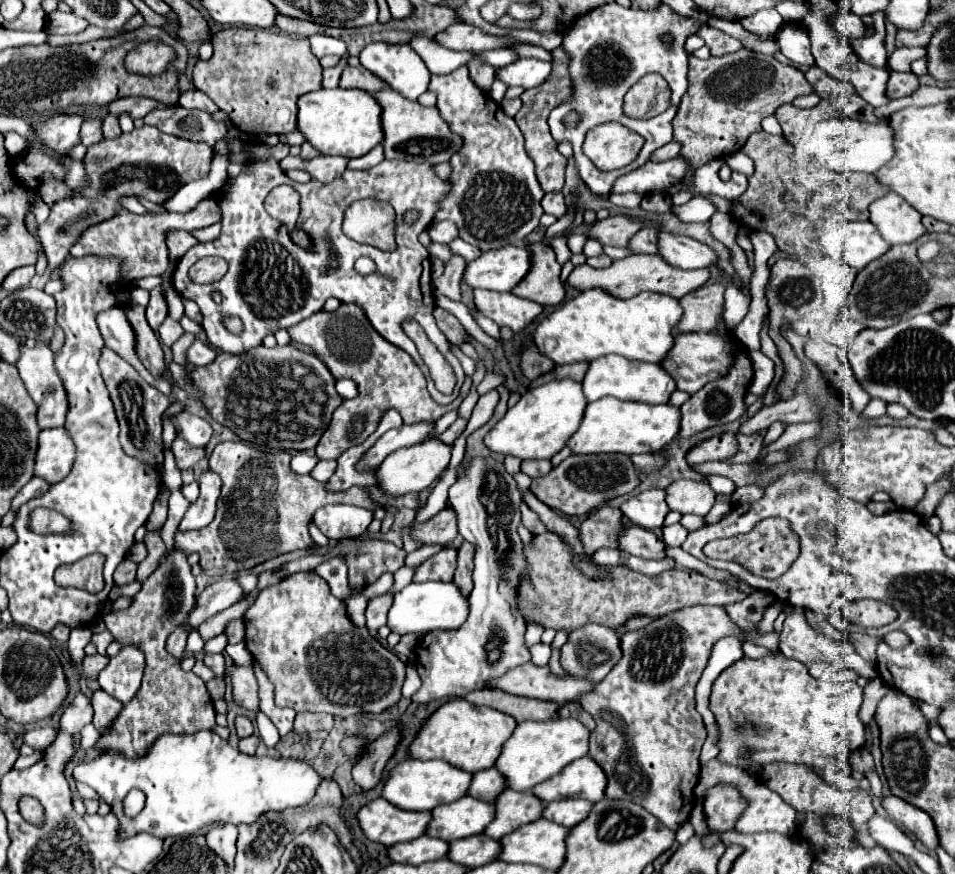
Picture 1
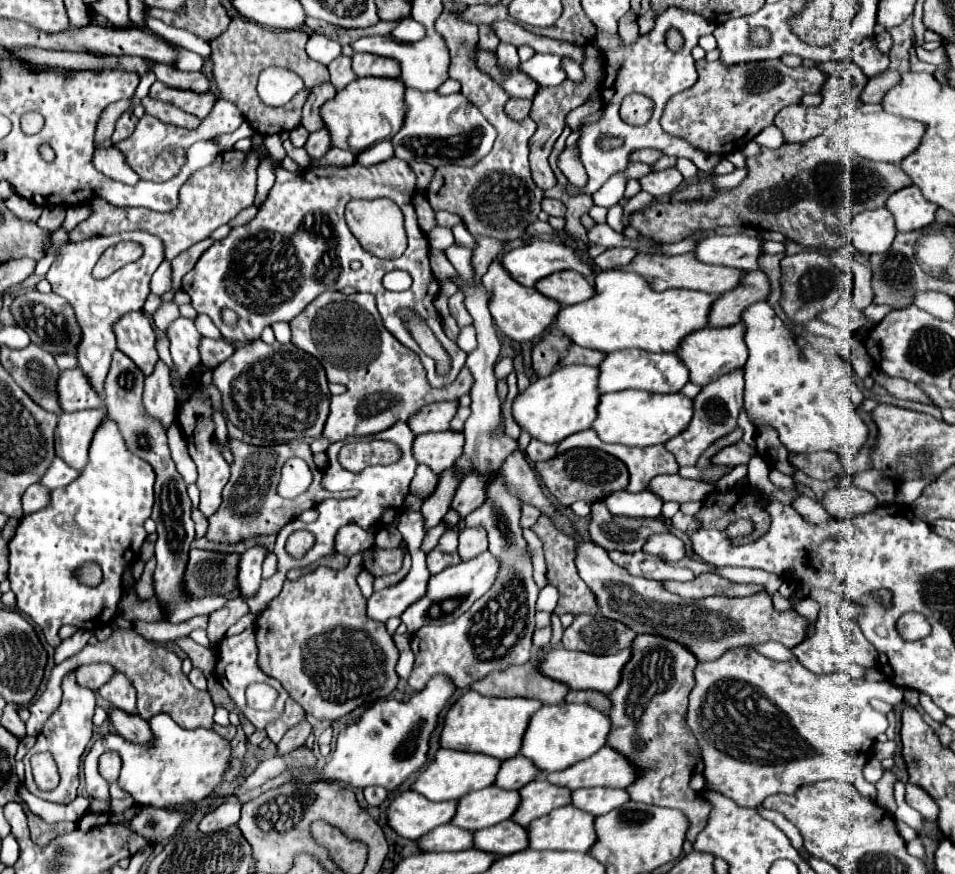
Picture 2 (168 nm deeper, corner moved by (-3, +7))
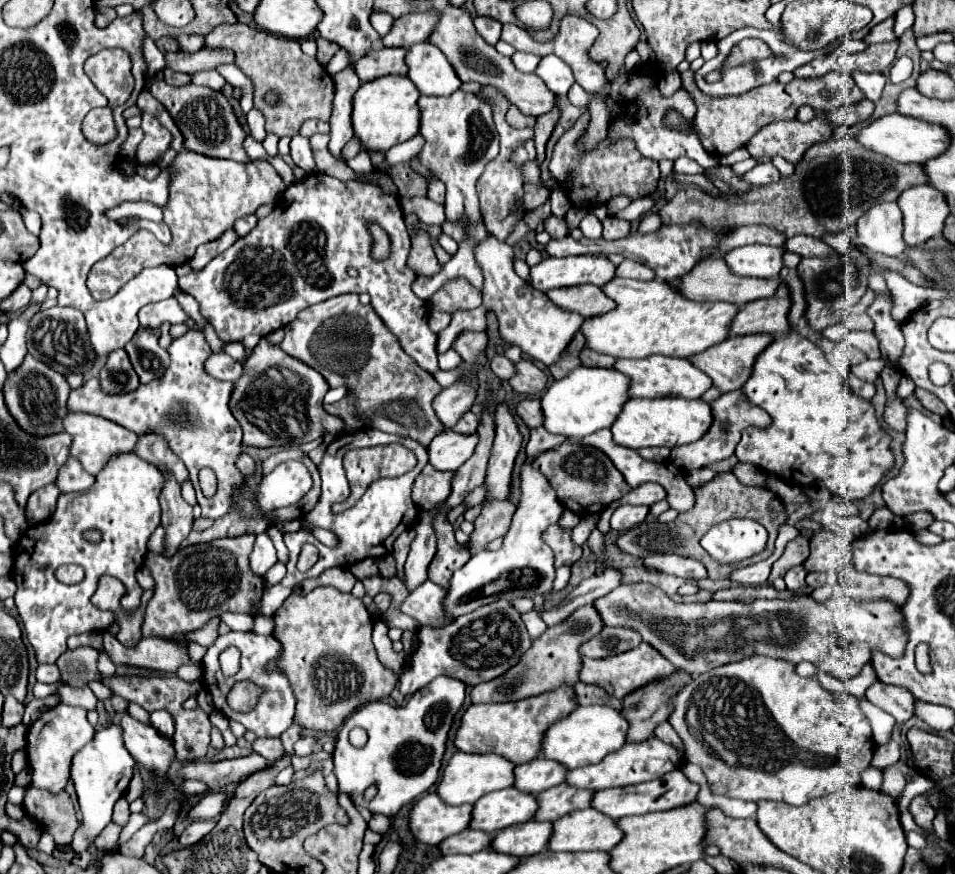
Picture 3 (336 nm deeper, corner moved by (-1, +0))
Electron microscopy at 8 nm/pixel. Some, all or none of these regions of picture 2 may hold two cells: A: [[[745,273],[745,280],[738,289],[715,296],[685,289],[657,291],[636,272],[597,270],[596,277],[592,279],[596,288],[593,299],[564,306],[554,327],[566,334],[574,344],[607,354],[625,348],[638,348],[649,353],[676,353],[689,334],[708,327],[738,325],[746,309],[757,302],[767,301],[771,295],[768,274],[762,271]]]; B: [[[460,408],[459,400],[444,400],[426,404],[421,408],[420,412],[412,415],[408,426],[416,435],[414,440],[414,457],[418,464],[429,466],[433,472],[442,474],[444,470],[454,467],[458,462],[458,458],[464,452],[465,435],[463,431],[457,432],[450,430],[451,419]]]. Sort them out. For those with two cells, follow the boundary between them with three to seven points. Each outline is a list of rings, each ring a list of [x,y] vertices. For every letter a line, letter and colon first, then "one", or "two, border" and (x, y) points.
A: two, border (718, 296), (710, 307), (710, 326)
B: two, border (449, 429), (427, 431), (416, 435)

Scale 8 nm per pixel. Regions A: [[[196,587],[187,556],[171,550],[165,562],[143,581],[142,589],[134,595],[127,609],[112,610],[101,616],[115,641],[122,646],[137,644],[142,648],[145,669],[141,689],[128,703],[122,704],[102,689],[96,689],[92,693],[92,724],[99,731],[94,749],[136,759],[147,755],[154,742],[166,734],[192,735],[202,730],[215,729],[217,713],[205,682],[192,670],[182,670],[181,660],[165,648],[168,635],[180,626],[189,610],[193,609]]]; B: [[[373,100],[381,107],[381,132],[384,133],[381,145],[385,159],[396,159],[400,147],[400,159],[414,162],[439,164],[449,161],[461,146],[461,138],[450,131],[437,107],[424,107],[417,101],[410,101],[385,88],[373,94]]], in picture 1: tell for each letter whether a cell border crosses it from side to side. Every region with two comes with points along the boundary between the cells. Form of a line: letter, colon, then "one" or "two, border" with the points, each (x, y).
A: two, border (123, 704), (111, 722), (99, 732)
B: one

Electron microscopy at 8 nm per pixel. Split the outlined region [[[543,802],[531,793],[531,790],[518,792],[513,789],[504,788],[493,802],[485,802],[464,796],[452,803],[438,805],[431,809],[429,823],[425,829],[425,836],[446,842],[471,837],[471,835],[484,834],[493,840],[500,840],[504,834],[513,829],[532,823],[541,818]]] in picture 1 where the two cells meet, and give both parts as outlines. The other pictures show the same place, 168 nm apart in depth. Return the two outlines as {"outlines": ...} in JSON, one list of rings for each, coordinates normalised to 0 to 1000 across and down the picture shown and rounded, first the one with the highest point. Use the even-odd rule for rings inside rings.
{"outlines":[[[[528,902],[516,916],[516,936],[506,954],[521,962],[545,944],[564,938],[568,927],[569,918],[556,904],[542,906]]],[[[486,911],[451,926],[445,957],[467,963],[506,954],[516,936],[516,918]]]]}

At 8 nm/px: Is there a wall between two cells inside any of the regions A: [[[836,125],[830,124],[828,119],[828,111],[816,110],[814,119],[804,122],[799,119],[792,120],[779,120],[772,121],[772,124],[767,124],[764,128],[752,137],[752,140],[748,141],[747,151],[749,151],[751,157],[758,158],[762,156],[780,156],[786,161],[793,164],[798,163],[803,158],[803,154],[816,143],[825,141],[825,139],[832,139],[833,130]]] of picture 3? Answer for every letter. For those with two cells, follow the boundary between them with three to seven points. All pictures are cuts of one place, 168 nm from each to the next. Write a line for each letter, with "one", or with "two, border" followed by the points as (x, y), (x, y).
A: one

